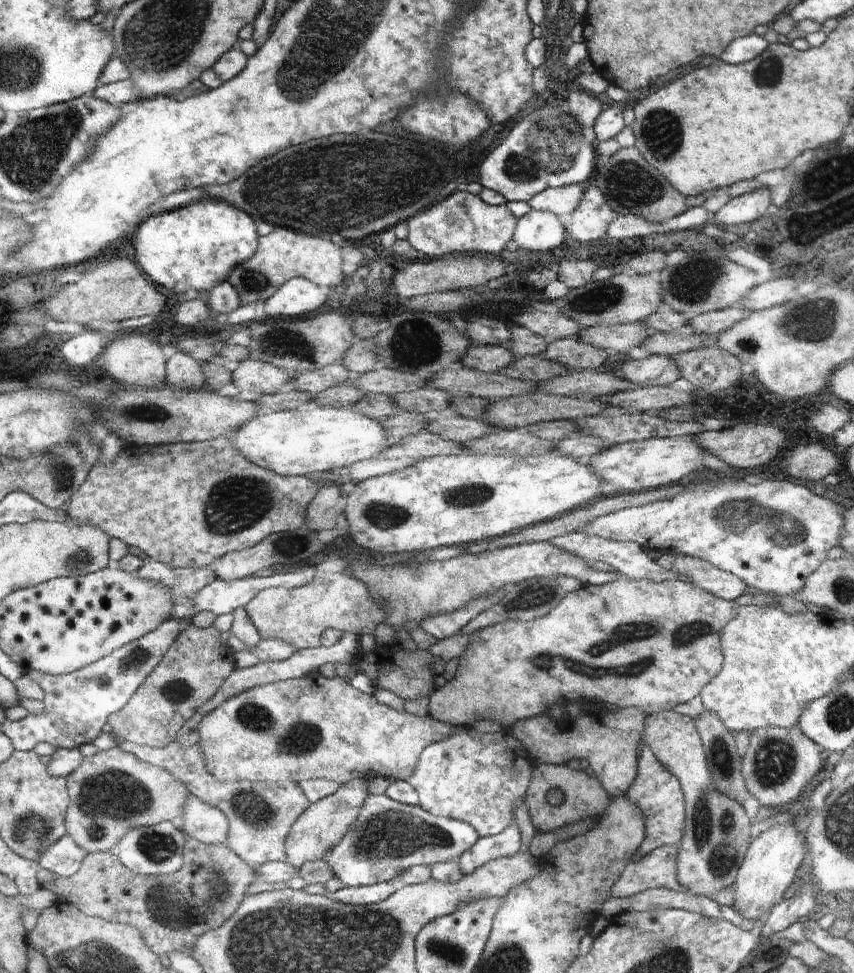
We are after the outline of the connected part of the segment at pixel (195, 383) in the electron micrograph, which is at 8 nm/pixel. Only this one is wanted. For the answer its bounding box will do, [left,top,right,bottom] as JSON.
[162,345,204,391]

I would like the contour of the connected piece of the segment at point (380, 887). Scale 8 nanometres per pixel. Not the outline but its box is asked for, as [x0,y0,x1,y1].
[330,880,403,905]

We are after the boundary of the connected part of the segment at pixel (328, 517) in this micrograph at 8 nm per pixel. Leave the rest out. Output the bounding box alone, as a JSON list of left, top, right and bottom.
[305,485,347,531]

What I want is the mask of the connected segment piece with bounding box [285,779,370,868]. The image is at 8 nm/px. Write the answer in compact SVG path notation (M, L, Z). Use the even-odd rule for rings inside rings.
M354 779L340 786L337 792L330 794L329 797L321 798L320 801L310 804L309 809L301 815L289 834L286 841L286 851L289 857L285 862L301 868L306 862L323 859L330 850L336 848L349 832L349 828L361 816L364 802L370 796L367 784L368 782L363 780Z

